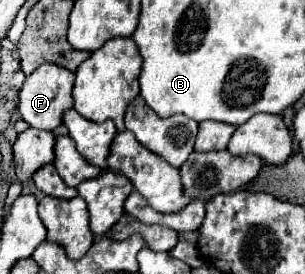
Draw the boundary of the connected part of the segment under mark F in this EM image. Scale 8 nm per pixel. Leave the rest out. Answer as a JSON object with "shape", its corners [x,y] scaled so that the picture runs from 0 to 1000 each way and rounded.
{"shape":[[[144,230],[111,259],[98,281],[85,281],[79,318],[66,332],[66,376],[59,405],[72,434],[131,478],[170,478],[203,449],[203,412],[236,391],[236,310],[243,310],[243,266],[216,259],[210,245]]]}

